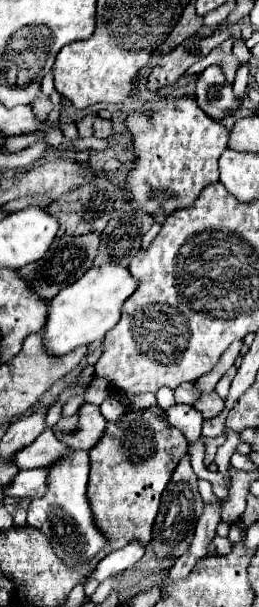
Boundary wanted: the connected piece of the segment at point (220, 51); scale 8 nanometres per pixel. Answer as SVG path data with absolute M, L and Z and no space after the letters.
M231 36L224 43L214 48L209 55L203 57L203 59L200 59L197 63L193 64L187 70L186 75L194 75L195 73L199 74L208 66L218 64L221 66L227 82L233 84L237 70L240 67L236 56L234 56L232 52L235 41L236 39Z

